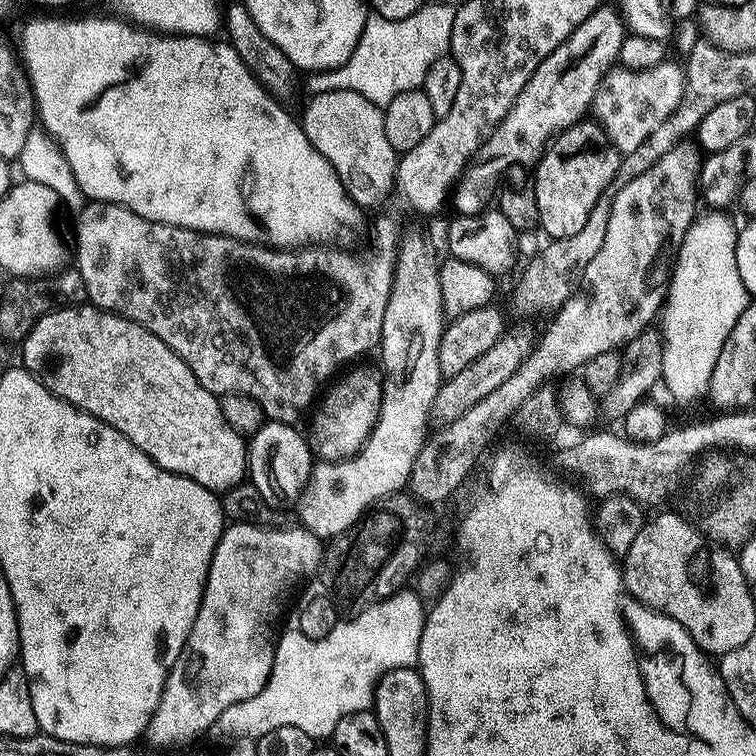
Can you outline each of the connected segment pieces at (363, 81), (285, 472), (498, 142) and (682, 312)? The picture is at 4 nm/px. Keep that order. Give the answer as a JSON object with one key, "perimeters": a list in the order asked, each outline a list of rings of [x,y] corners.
{"perimeters":[[[[432,2],[424,3],[414,14],[401,20],[369,15],[362,38],[358,38],[358,46],[354,46],[354,54],[350,54],[342,66],[311,73],[307,77],[309,93],[352,90],[354,94],[383,106],[398,98],[398,94],[406,94],[406,90],[423,89],[426,70],[430,70],[440,56],[449,55],[455,17],[453,5]]],[[[268,420],[257,432],[251,433],[247,441],[248,446],[248,470],[247,475],[250,482],[266,498],[266,502],[277,506],[284,506],[295,501],[300,491],[304,488],[304,483],[312,465],[314,463],[314,453],[309,441],[299,432],[299,427],[283,424],[277,420]]],[[[601,6],[592,12],[590,18],[586,18],[586,22],[582,22],[575,28],[570,34],[570,38],[566,38],[566,42],[559,44],[541,62],[538,70],[534,70],[530,82],[526,82],[526,86],[522,86],[522,94],[518,94],[514,106],[510,106],[504,121],[484,141],[483,151],[485,153],[488,152],[489,160],[484,160],[480,165],[478,165],[479,163],[475,165],[477,174],[482,179],[488,180],[491,176],[496,176],[499,172],[506,171],[511,164],[535,165],[557,132],[569,128],[571,124],[579,124],[581,120],[585,119],[589,115],[592,99],[602,82],[602,78],[607,72],[612,71],[614,65],[619,61],[625,35],[626,25],[624,18],[617,9],[615,12],[612,8]]],[[[723,211],[705,213],[697,215],[680,243],[662,309],[662,384],[680,404],[692,404],[707,397],[714,362],[718,362],[734,322],[738,322],[750,299],[735,262],[737,225],[732,225]]]]}

